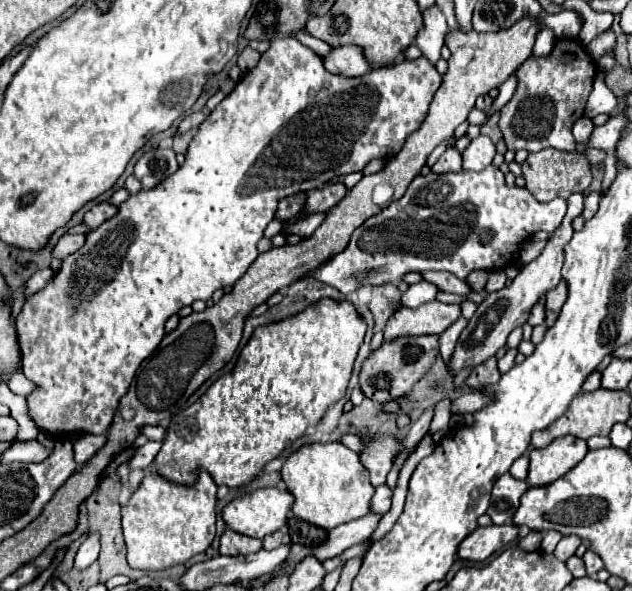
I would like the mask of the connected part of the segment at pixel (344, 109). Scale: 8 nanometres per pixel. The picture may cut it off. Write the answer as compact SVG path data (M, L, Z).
M282 37L282 39L272 41L270 49L266 53L262 53L258 65L252 71L248 71L242 79L238 81L234 91L200 125L198 133L194 135L194 139L188 145L184 165L176 173L172 173L168 179L164 179L158 187L142 189L136 195L130 195L130 199L120 205L118 213L110 221L102 223L98 229L94 229L86 235L86 243L82 245L82 249L78 249L78 253L74 253L74 255L66 257L66 261L62 261L62 267L58 269L54 279L24 303L22 313L16 319L16 331L18 331L20 349L22 349L24 375L26 375L26 379L30 379L36 385L34 391L28 393L26 401L28 401L30 417L40 431L44 431L52 437L70 435L70 433L104 435L112 423L116 409L118 409L120 397L126 395L130 381L134 379L136 369L160 345L160 341L164 337L166 319L170 315L176 315L184 305L192 305L196 299L208 301L216 289L224 289L228 285L234 285L246 273L246 269L258 257L256 243L262 239L266 225L274 219L278 201L288 197L288 195L294 195L298 191L318 189L334 177L362 171L364 165L368 165L372 159L394 157L402 149L406 137L422 125L434 93L442 85L440 73L434 69L434 65L430 65L430 61L426 61L426 57L418 57L414 61L402 59L396 65L380 67L380 69L366 73L362 77L332 75L322 67L320 55L316 55L312 49L304 47L302 43L298 43L292 37Z

